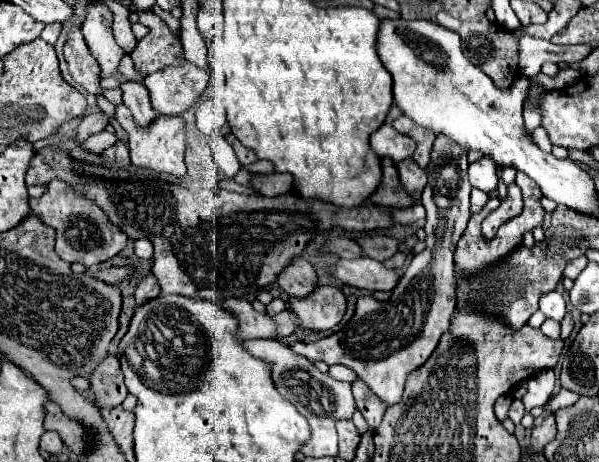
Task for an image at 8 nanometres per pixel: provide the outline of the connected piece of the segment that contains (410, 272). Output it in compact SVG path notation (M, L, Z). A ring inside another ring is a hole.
M435 136L431 162L427 168L429 182L421 194L421 204L427 210L427 248L413 256L405 276L397 284L397 298L379 302L373 296L357 300L355 316L349 324L317 342L293 342L291 350L307 356L311 362L323 360L325 364L343 364L357 372L357 376L387 404L393 406L401 400L405 378L415 368L423 366L439 344L441 334L451 324L451 314L457 304L457 278L453 268L453 254L457 240L467 228L471 218L469 194L471 184L467 178L467 152L445 136Z

